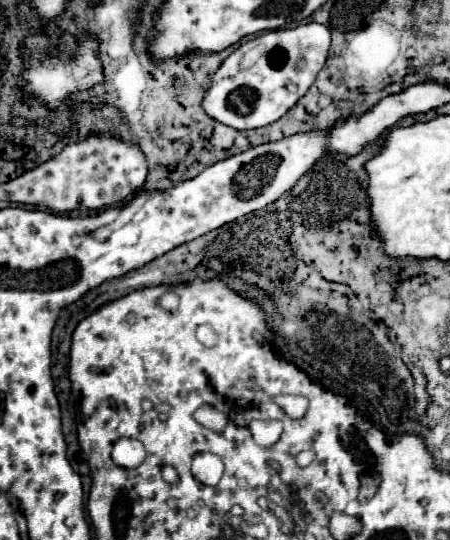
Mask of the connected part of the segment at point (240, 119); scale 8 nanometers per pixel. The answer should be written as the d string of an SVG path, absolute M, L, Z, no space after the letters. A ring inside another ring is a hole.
M311 22L287 30L271 30L263 36L239 46L213 74L211 86L205 94L203 108L217 122L235 130L253 130L279 120L289 108L305 96L317 74L325 66L331 46L331 32L327 26ZM245 52L257 52L257 60L243 68Z

